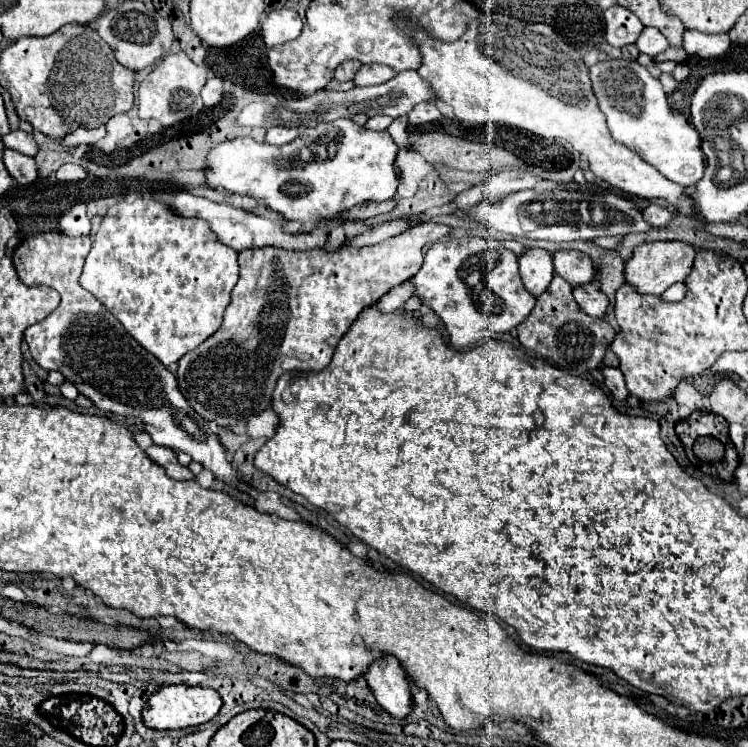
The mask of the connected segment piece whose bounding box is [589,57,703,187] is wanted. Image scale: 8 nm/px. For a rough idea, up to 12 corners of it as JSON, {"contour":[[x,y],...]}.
{"contour":[[633,59],[589,69],[617,141],[683,187],[699,133]]}

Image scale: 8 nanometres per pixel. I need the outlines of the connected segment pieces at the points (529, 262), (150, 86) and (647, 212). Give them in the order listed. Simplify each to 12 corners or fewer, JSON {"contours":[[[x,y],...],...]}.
{"contours":[[[525,249],[519,273],[527,291],[541,295],[555,275],[551,253]],[[167,55],[139,85],[139,117],[169,127],[203,109],[207,69]],[[661,205],[643,209],[643,217],[661,229],[673,219],[671,211]]]}

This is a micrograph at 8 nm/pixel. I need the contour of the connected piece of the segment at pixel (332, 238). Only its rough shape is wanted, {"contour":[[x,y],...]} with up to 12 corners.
{"contour":[[335,227],[329,233],[327,251],[335,251],[345,243],[343,227]]}

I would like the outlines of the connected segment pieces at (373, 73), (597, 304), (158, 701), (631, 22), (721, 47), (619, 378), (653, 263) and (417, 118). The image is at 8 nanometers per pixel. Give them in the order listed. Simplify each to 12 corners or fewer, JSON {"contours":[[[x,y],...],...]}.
{"contours":[[[363,65],[355,87],[381,85],[395,75],[387,65]],[[595,283],[573,289],[577,305],[591,317],[603,317],[609,305]],[[167,685],[143,707],[151,729],[211,721],[223,707],[215,689]],[[621,5],[605,9],[605,39],[635,43],[643,23]],[[685,31],[685,51],[719,57],[731,47],[729,35]],[[603,367],[605,387],[615,399],[627,399],[623,373]],[[647,241],[627,261],[625,281],[661,295],[685,281],[695,247]],[[435,101],[415,105],[409,113],[411,125],[441,119]]]}

